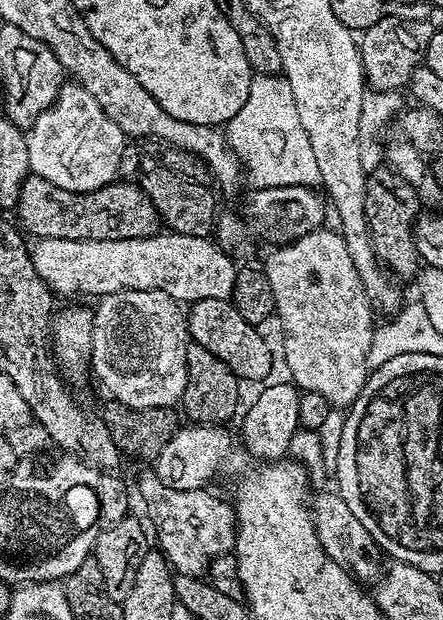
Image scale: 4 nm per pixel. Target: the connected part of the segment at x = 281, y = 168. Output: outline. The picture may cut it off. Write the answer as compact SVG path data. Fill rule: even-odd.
M255 74L251 79L251 87L249 88L249 100L245 100L245 108L241 108L241 112L237 112L237 116L233 116L233 120L226 123L225 133L227 143L230 144L231 150L239 157L242 169L245 174L251 177L251 186L262 188L264 186L310 186L312 188L320 185L319 169L317 168L317 159L313 157L313 148L309 148L309 136L305 132L305 128L301 128L301 116L297 116L297 108L293 100L293 92L289 88L286 77L276 76L274 74Z

